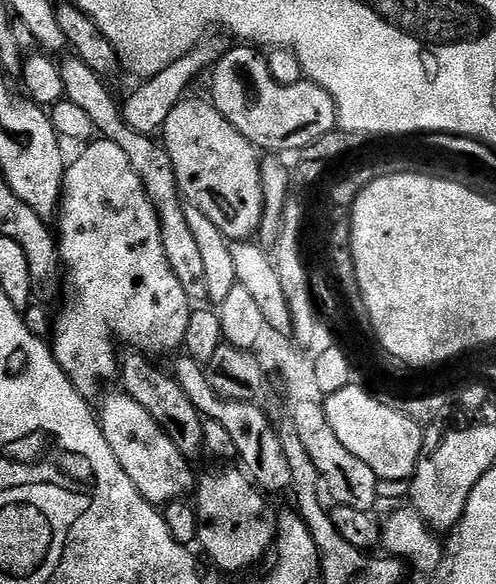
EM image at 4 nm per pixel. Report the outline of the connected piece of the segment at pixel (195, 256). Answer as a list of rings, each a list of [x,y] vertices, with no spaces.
[[[77,56],[68,57],[60,62],[65,99],[85,110],[90,116],[93,127],[103,137],[118,144],[118,148],[122,148],[126,156],[130,156],[130,164],[134,164],[134,172],[138,172],[144,191],[148,193],[148,199],[156,209],[162,228],[162,244],[166,248],[166,260],[174,276],[178,276],[178,284],[182,284],[182,292],[186,292],[189,303],[207,303],[206,264],[202,260],[202,252],[198,249],[198,240],[194,240],[194,232],[190,232],[190,224],[186,220],[186,206],[182,201],[178,176],[174,172],[174,160],[170,160],[170,152],[153,135],[136,132],[134,128],[130,128],[123,118],[121,103],[118,100],[116,103],[115,96],[108,91],[109,83]]]

